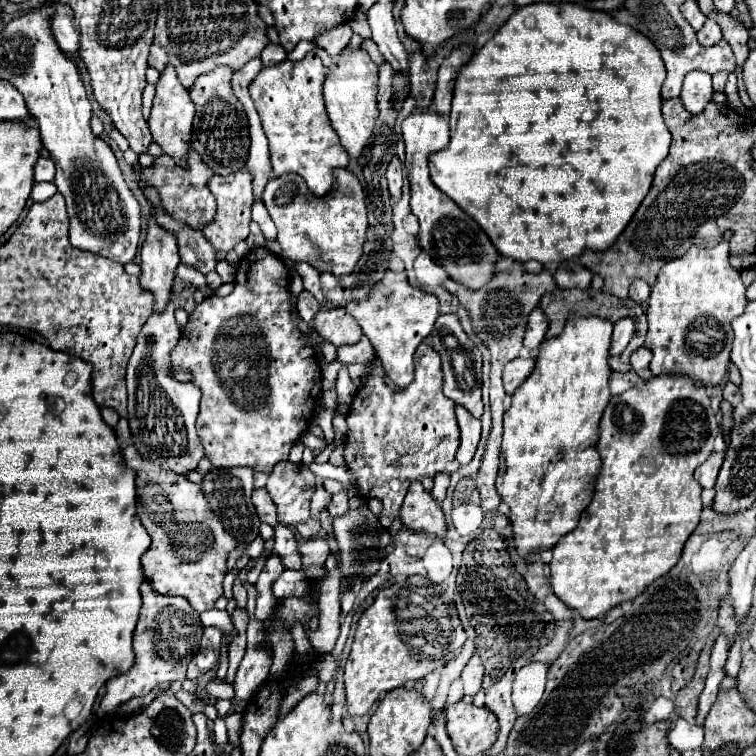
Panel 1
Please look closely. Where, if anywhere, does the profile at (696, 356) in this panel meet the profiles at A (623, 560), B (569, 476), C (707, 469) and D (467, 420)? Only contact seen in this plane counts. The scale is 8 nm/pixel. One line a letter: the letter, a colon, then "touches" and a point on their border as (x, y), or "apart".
A: touches (682, 373)
B: apart
C: apart
D: apart

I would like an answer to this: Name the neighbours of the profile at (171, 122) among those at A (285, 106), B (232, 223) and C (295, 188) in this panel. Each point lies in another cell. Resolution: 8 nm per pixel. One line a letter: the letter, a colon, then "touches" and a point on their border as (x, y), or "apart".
A: apart
B: apart
C: apart

